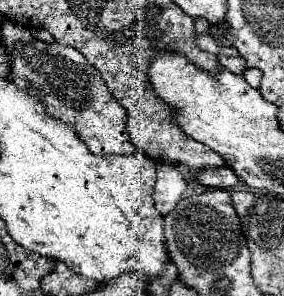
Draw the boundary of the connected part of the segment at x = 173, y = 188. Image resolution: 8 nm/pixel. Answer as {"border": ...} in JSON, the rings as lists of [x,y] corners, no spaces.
{"border":[[[157,162],[157,184],[155,184],[153,200],[155,200],[155,208],[163,216],[177,206],[185,190],[187,190],[187,182],[183,180],[177,166],[169,162]]]}

